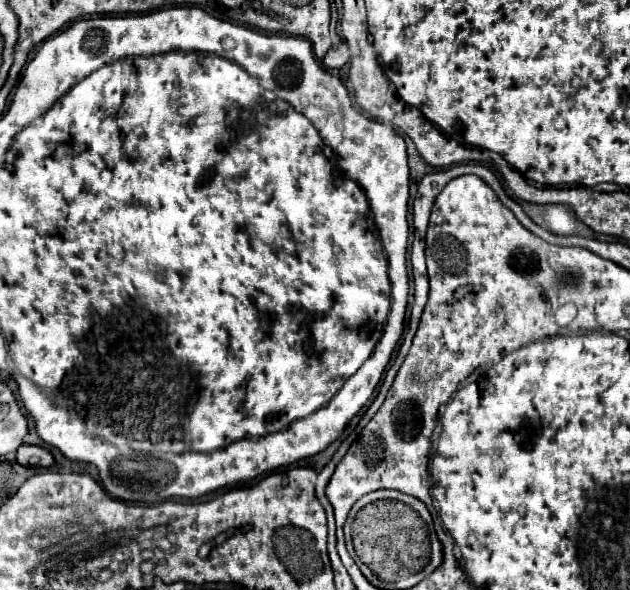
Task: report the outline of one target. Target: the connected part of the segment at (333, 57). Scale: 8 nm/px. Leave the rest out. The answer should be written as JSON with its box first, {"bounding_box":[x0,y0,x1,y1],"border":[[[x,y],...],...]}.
{"bounding_box":[324,28,350,68],"border":[[[330,28],[332,30],[332,48],[326,52],[326,56],[324,56],[324,64],[328,66],[328,68],[342,68],[348,60],[350,60],[350,50],[348,50],[348,46],[338,38],[338,34],[336,34],[336,30],[334,28]]]}

